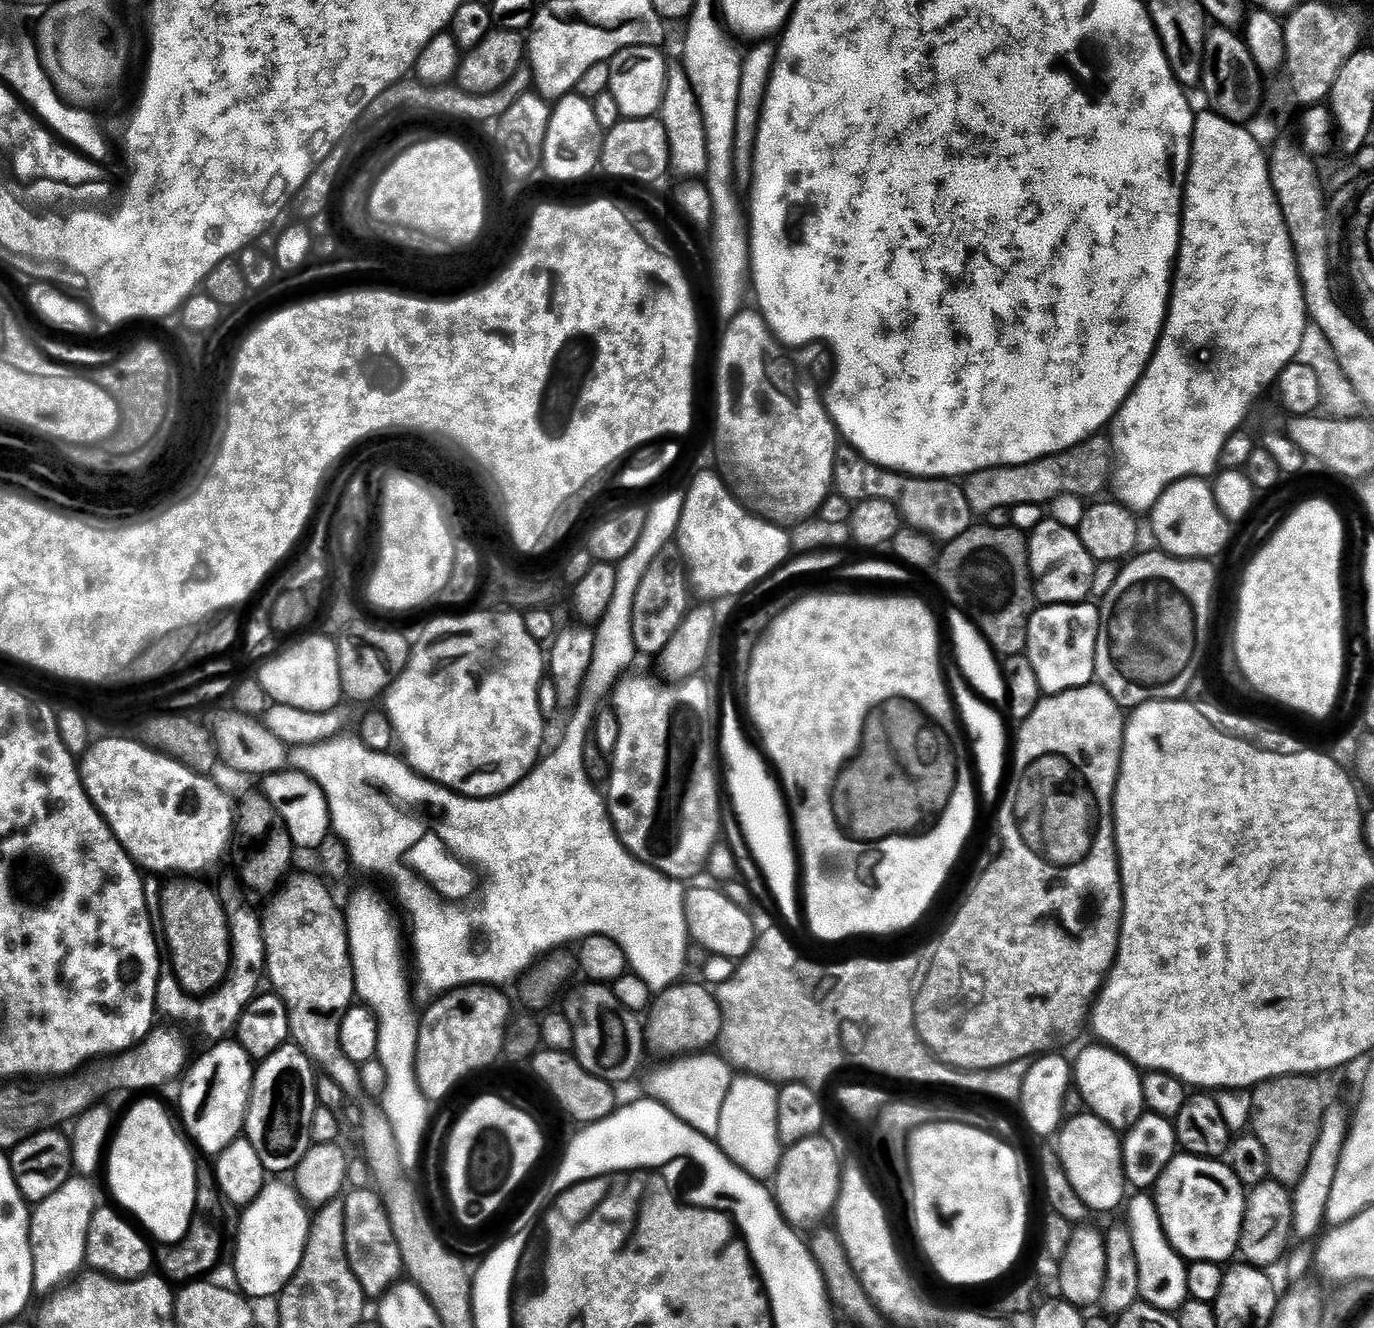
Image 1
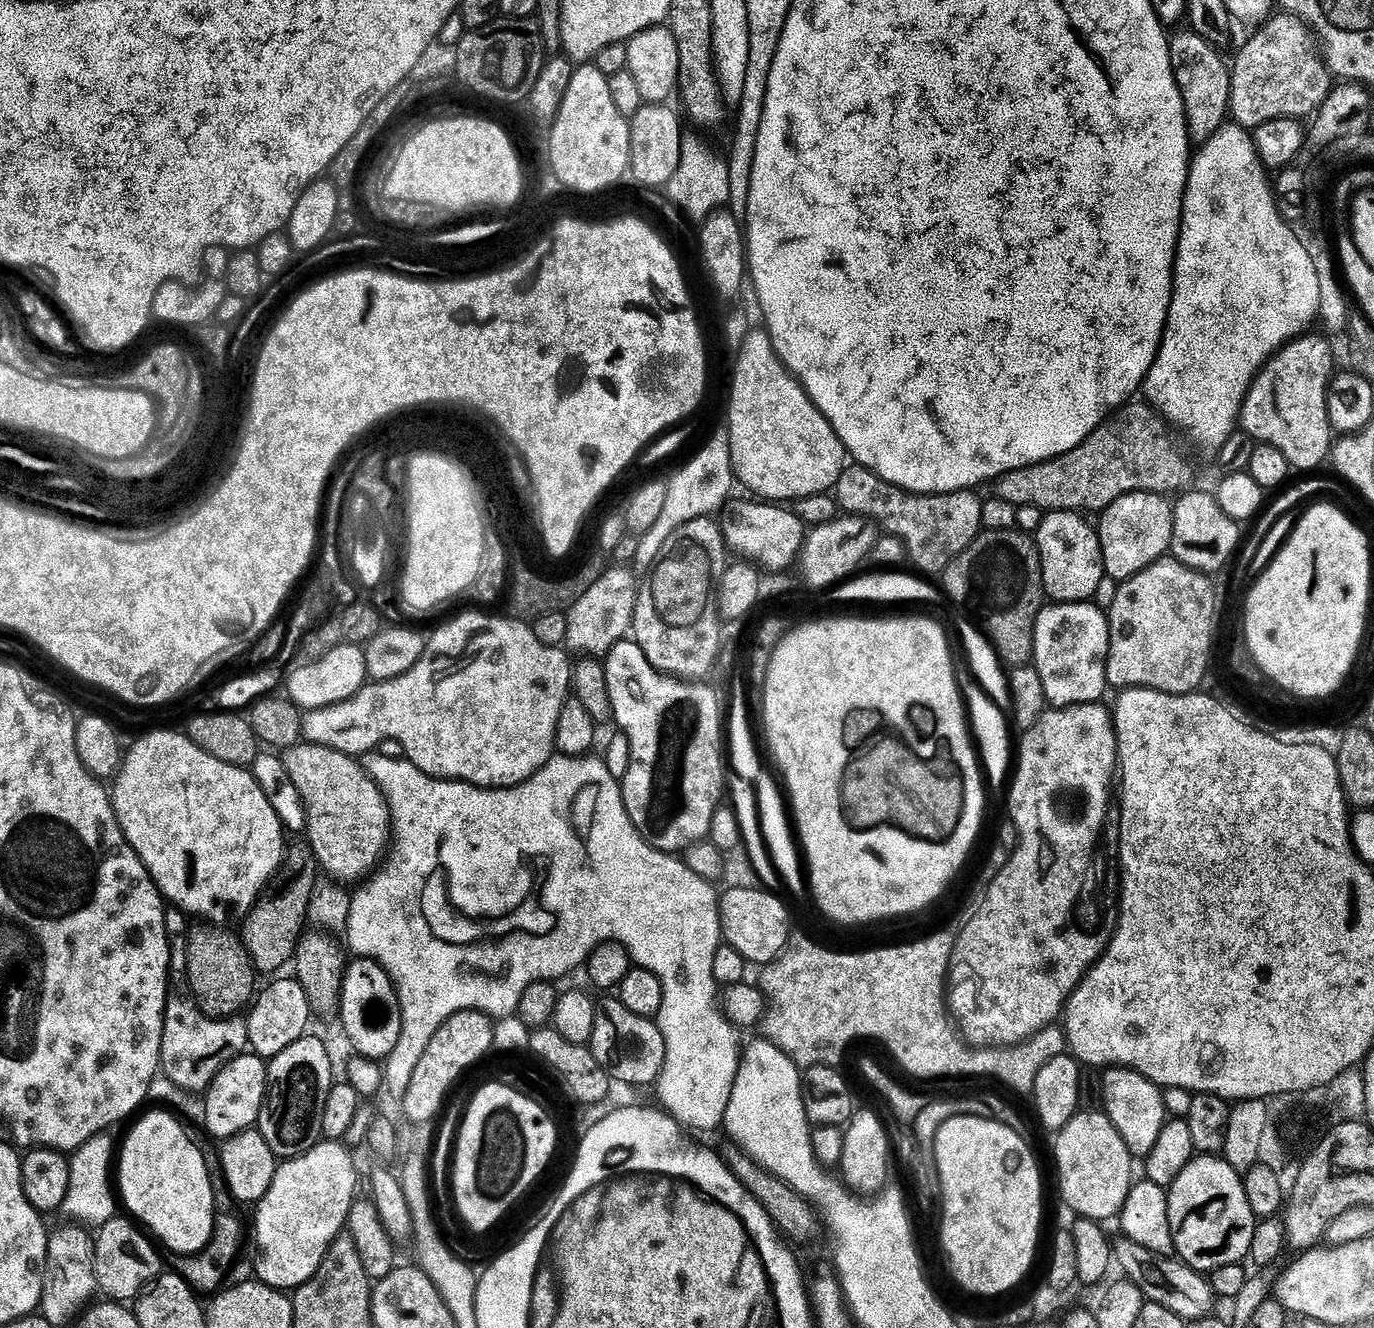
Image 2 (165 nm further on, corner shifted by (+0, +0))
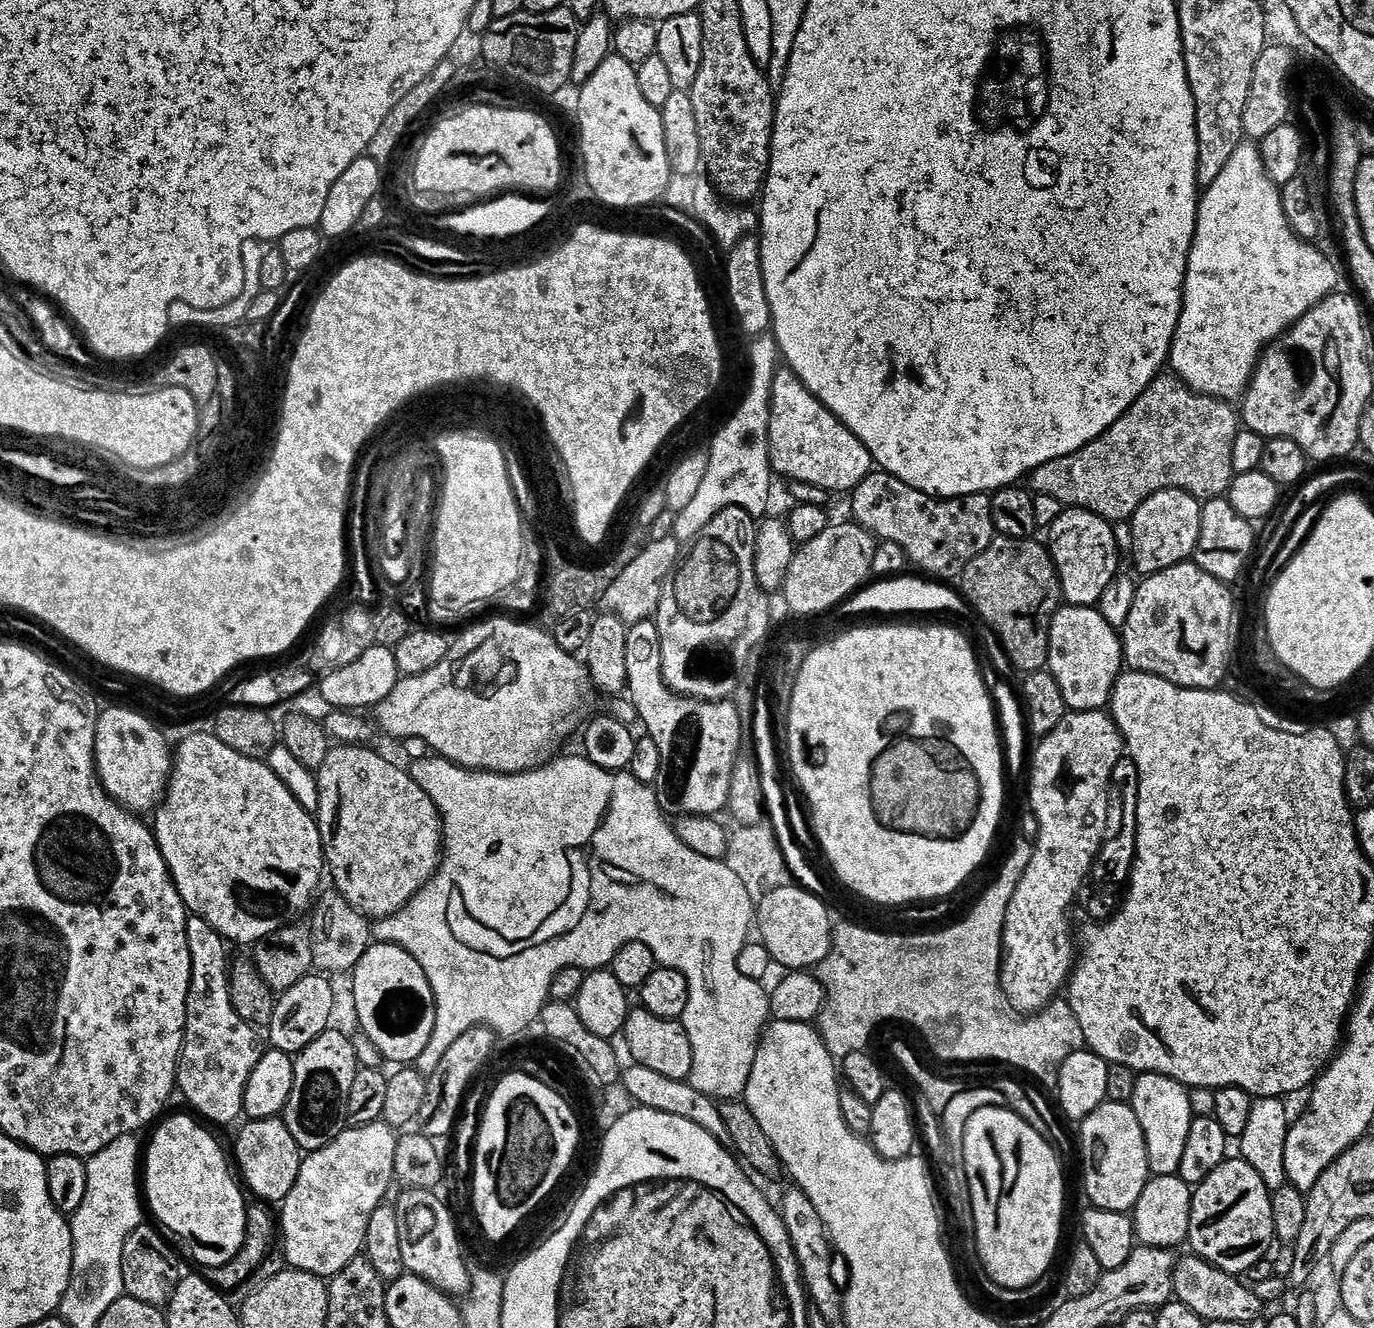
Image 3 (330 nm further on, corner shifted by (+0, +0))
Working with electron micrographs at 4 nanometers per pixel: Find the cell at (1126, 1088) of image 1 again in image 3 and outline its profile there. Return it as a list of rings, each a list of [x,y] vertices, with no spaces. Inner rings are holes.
[[[1142,1072],[1135,1079],[1130,1107],[1144,1135],[1147,1171],[1150,1170],[1152,1176],[1173,1176],[1179,1167],[1180,1151],[1184,1148],[1188,1127],[1194,1119],[1192,1104],[1188,1101],[1189,1089],[1157,1072]]]

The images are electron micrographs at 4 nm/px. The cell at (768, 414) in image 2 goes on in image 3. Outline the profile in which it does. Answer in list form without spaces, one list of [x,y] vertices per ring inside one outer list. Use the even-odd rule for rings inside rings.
[[[782,378],[777,379],[770,389],[770,415],[768,417],[768,459],[772,471],[785,481],[797,480],[828,492],[851,493],[873,471],[874,461],[863,443],[847,426],[829,412],[815,396],[809,394],[807,388],[799,382],[787,384]]]

